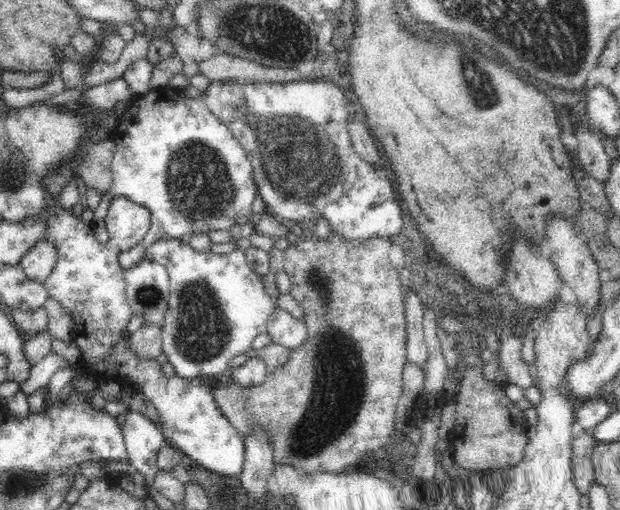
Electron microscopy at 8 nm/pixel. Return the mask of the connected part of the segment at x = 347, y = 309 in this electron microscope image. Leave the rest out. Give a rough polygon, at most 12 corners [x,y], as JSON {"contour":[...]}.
{"contour":[[388,238],[290,244],[308,337],[213,390],[273,462],[340,474],[396,431]]}

